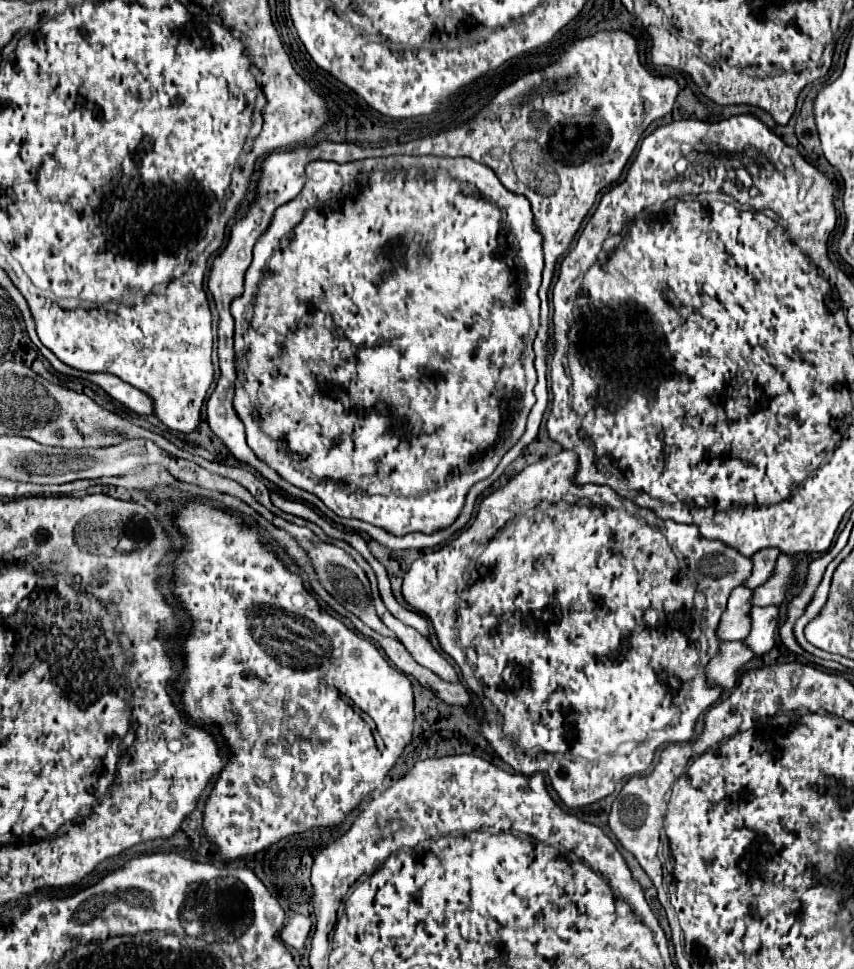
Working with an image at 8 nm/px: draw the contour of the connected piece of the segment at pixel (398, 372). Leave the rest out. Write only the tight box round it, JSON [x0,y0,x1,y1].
[231,156,544,536]

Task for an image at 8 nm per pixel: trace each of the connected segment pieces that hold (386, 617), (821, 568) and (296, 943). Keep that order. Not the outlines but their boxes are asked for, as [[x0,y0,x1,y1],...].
[[353,552,459,682],[789,548,837,602],[279,914,311,948]]

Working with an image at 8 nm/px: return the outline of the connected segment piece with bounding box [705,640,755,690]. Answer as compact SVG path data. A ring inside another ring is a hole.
M741 640L723 642L719 654L715 654L715 658L711 658L707 664L707 684L719 686L721 690L731 690L737 682L737 674L753 656L755 654L751 654L751 650Z

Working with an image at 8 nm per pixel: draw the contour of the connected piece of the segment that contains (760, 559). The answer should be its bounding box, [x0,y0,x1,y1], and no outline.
[745,548,779,590]

